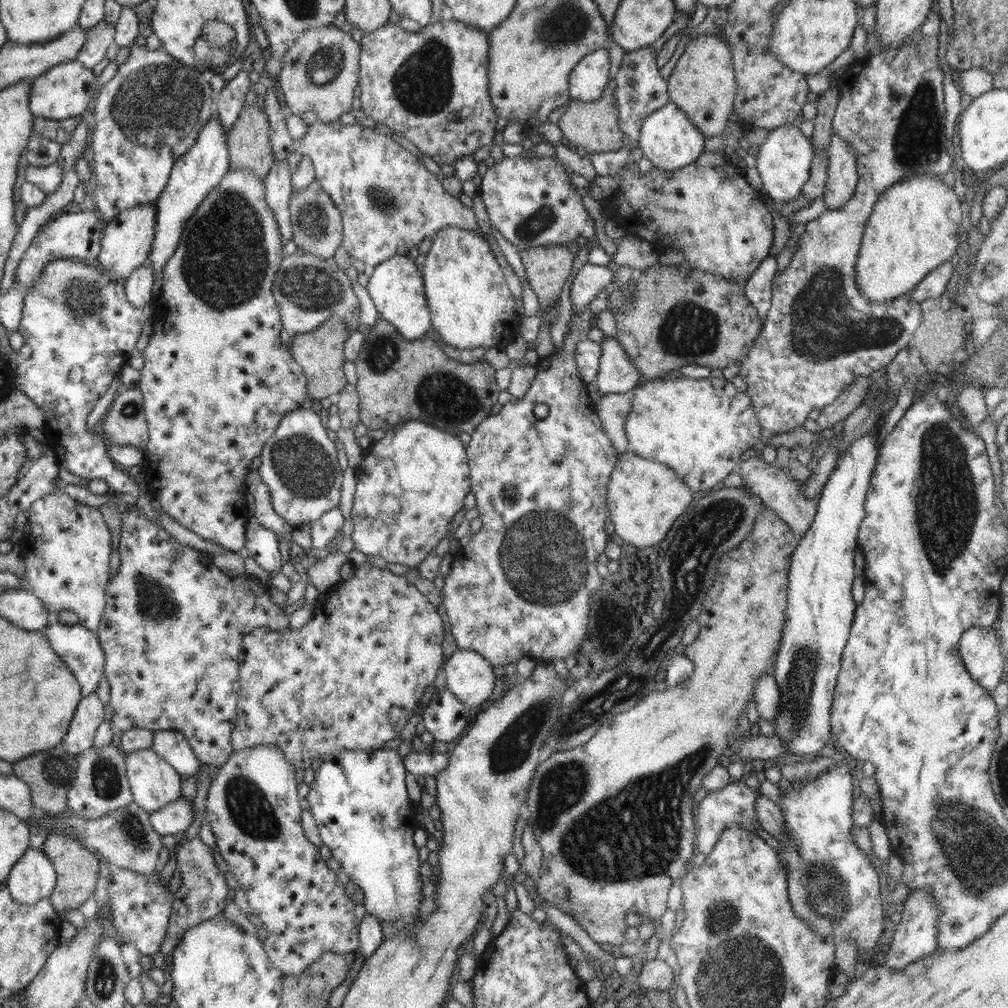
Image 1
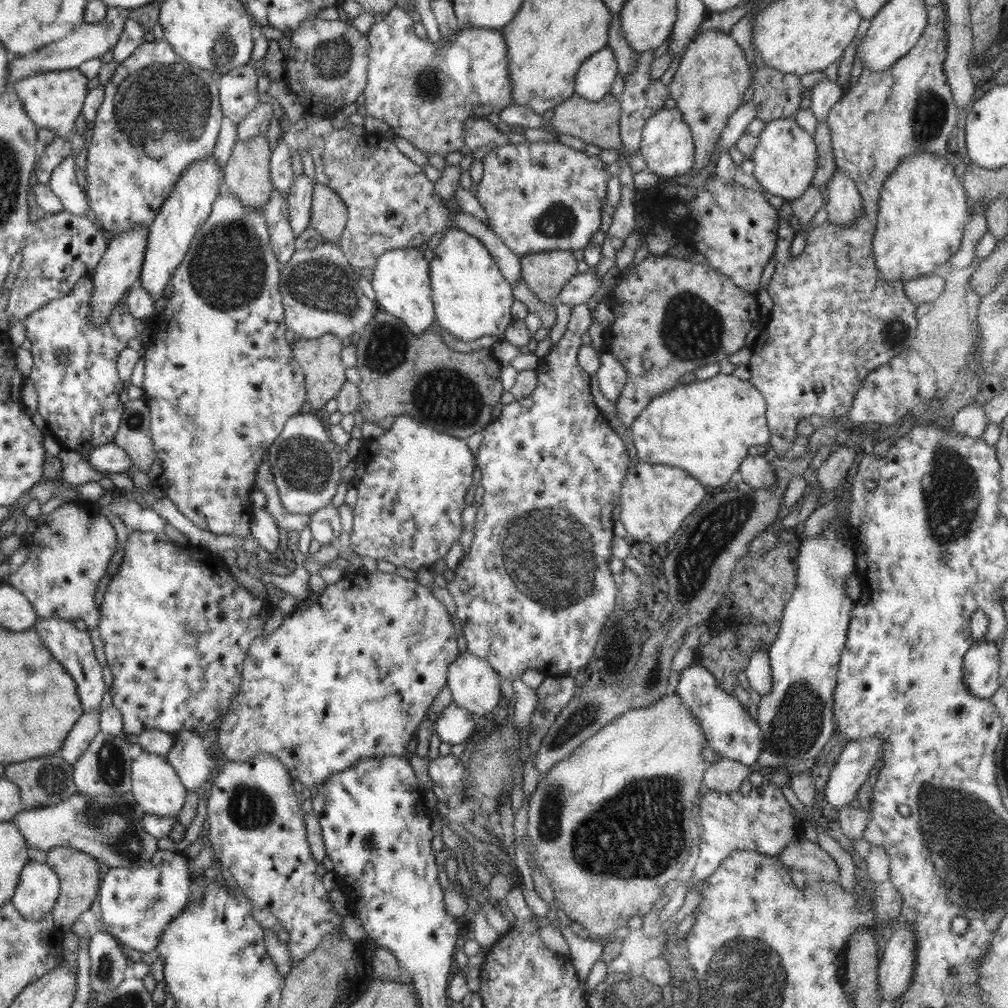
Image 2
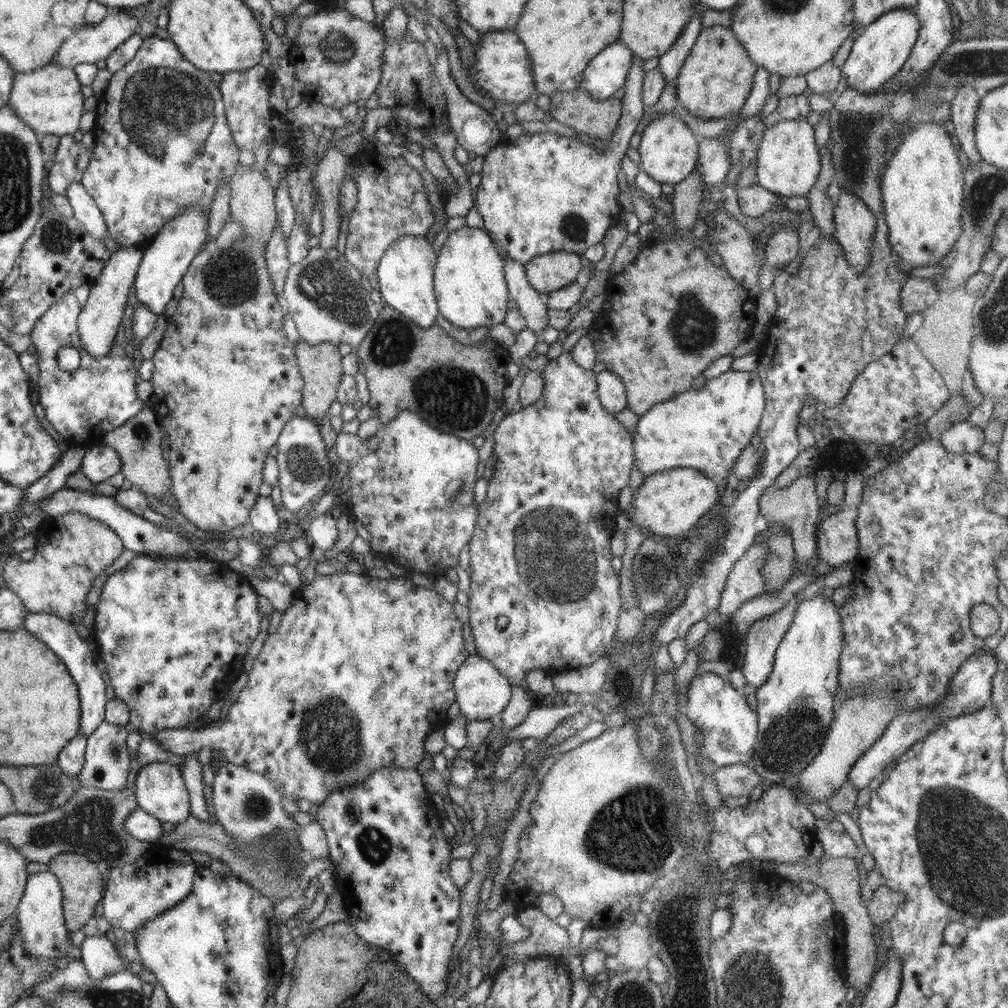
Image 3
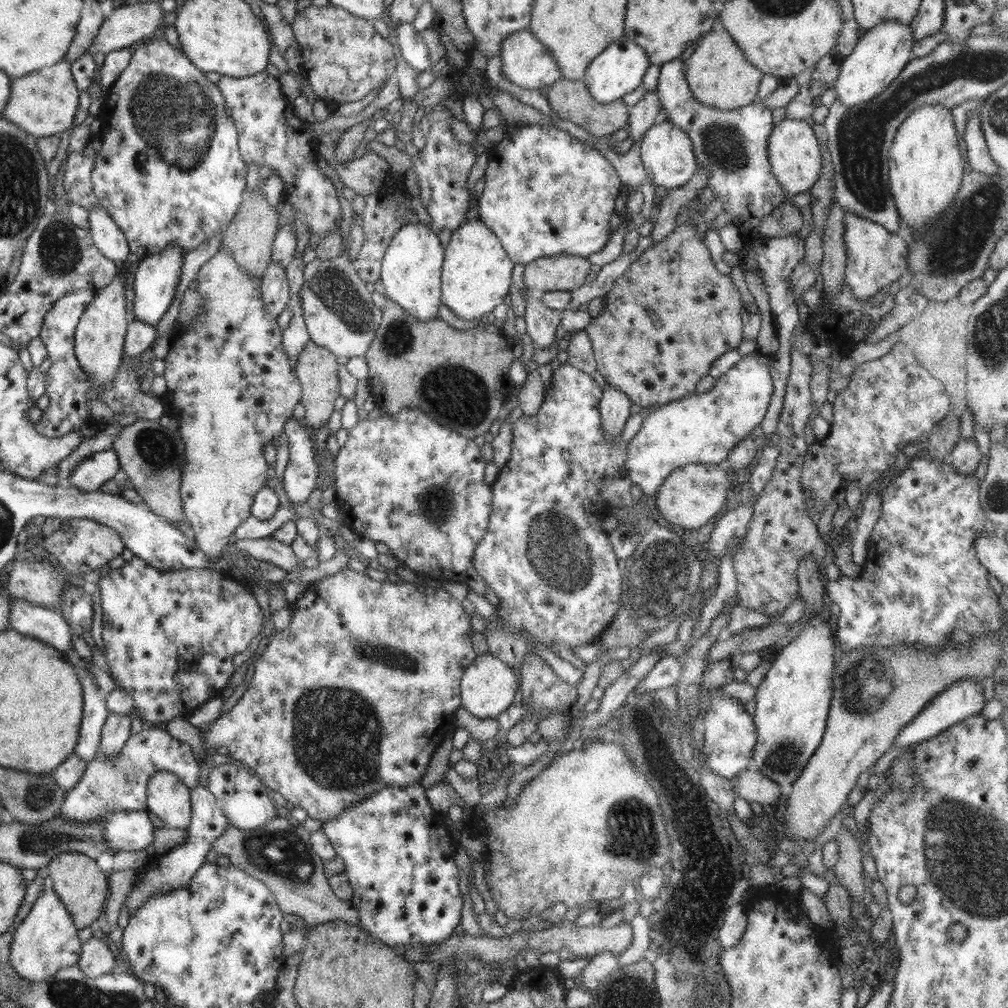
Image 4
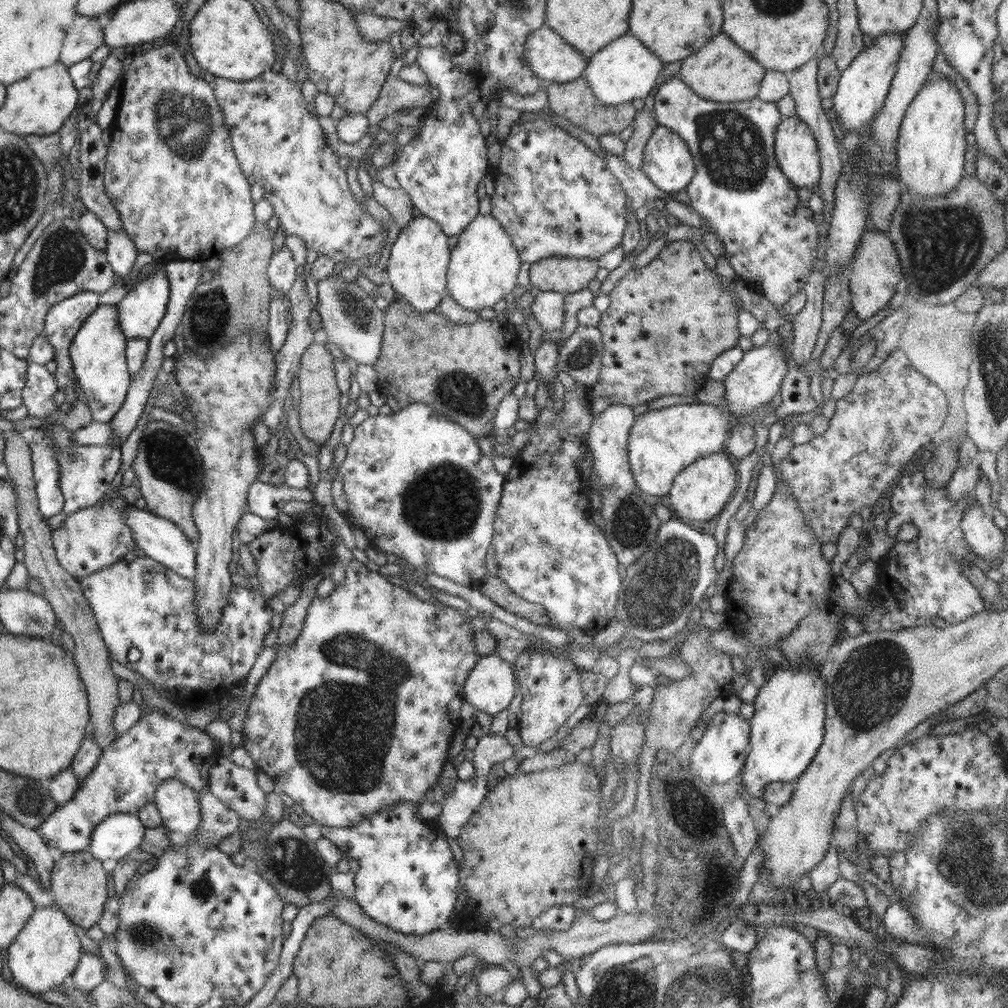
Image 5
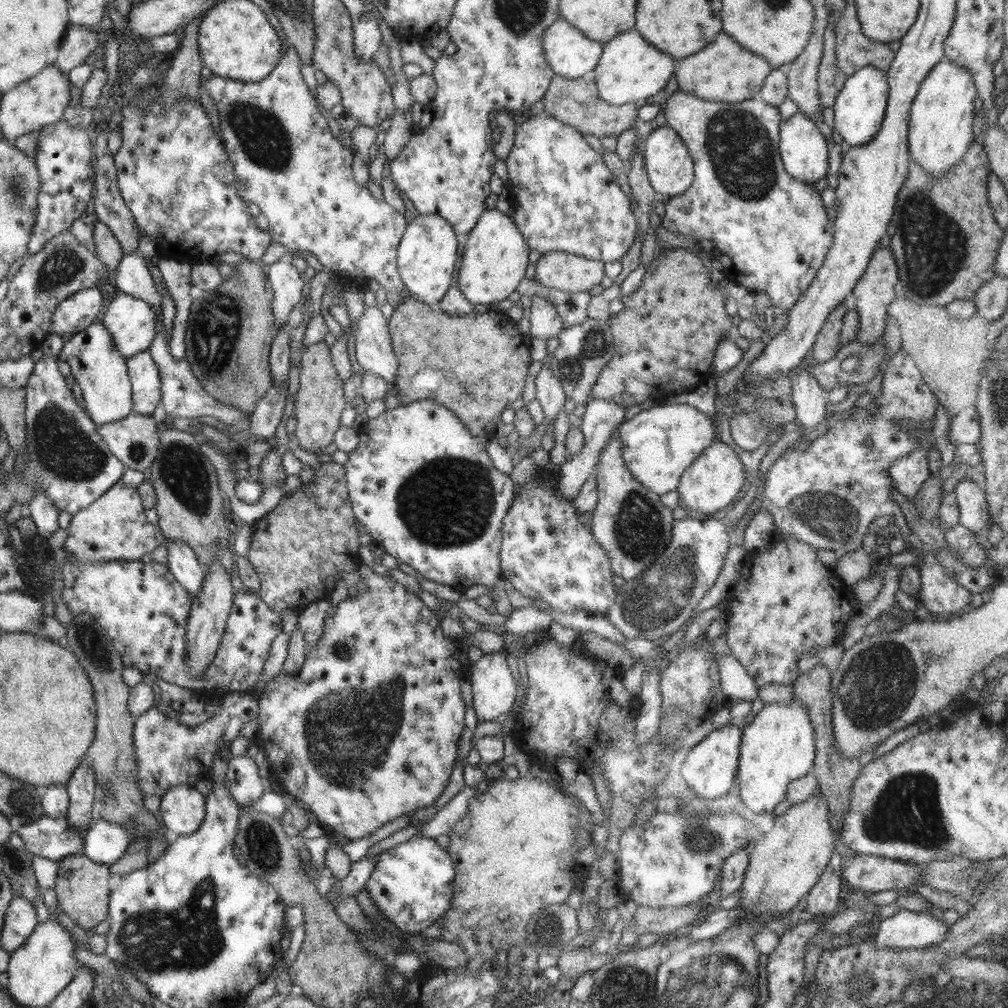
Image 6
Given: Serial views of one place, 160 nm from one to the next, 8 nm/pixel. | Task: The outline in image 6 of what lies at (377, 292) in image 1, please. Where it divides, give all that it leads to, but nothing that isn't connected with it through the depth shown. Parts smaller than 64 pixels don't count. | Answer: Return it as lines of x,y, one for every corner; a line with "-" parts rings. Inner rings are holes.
417,215
408,224
398,246
397,271
404,283
406,295
435,307
452,284
458,260
457,234
452,225
437,215

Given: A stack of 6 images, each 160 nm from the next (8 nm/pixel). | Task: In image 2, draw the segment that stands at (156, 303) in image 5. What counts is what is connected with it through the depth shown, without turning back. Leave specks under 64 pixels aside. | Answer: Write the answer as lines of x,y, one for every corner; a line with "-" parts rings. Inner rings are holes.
208,155
205,159
197,160
182,171
182,176
166,202
162,204
158,216
149,228
146,244
146,253
141,270
139,283
148,291
148,294
156,301
165,297
165,289
168,287
175,268
184,260
184,256
190,250
190,244
194,240
195,232
208,220
212,214
212,206
220,193
220,187
225,185
221,170

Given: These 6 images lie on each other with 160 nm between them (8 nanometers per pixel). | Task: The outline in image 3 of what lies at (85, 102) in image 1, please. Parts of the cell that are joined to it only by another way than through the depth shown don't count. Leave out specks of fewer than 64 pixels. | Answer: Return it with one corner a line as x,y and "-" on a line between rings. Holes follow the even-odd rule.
51,62
32,72
15,73
8,104
13,108
14,114
30,126
38,136
73,135
79,131
80,118
85,112
82,86
73,69

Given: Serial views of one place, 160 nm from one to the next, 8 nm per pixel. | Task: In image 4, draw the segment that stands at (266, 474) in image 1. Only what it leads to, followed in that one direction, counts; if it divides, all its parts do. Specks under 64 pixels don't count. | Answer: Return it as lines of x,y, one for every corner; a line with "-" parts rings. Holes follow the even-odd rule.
292,417
285,422
283,431
288,438
290,454
290,461
283,475
284,492
292,505
304,507
310,493
317,486
320,465
314,461
314,445
306,433
305,426

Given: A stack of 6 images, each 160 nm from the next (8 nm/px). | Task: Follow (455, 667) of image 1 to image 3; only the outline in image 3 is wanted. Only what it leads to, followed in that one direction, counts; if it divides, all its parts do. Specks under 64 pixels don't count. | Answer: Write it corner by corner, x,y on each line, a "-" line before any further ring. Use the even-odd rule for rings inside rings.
477,653
468,656
460,664
456,679
454,679
454,691
456,692
455,702
461,710
461,714
470,721
486,721
500,716
512,698
512,685
508,679

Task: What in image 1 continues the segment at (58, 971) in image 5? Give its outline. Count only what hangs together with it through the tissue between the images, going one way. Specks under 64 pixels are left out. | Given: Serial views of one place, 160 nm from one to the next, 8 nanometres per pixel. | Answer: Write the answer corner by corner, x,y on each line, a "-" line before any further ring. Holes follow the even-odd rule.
28,847
22,856
19,856
18,862
10,869
6,879
6,888
10,896
20,904
36,904
38,900
49,897
57,881
57,872
52,862
46,856
46,853
40,849

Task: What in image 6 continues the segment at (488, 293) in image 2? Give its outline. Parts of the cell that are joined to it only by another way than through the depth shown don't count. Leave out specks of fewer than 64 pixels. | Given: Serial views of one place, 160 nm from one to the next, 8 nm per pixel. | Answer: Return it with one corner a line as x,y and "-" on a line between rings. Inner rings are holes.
486,209
478,224
467,235
468,244
464,246
458,273
458,286
462,294
473,306
478,303
491,306
495,302
506,300
525,278
528,268
531,251
522,233
509,216
497,209

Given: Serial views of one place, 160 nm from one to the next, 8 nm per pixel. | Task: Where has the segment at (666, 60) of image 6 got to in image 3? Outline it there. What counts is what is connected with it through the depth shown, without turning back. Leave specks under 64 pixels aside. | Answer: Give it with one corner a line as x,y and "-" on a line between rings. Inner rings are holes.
617,41
603,48
583,70
583,79
580,81
580,88
589,92
592,98
602,101
612,97
620,87
626,82
626,75
631,69
634,54
624,43

